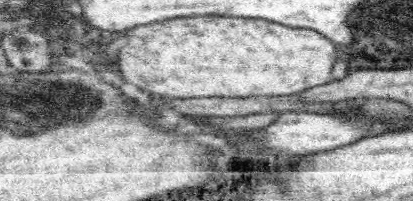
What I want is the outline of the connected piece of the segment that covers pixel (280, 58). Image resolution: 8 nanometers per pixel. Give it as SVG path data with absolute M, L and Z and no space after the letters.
M190 16L182 18L174 18L172 20L162 20L136 26L132 31L127 32L128 43L122 48L115 57L115 64L118 74L123 77L123 81L133 84L145 92L152 92L151 95L170 96L170 98L210 98L210 96L228 96L228 98L246 98L246 96L284 96L298 94L304 90L318 87L332 81L332 68L336 64L338 55L338 47L325 38L322 34L306 28L290 28L285 25L263 20L258 18L237 18L228 16Z

